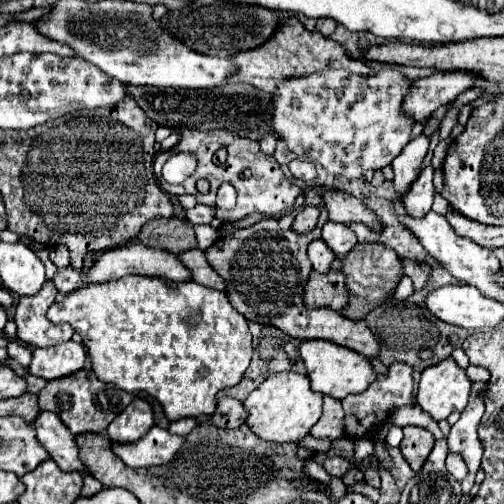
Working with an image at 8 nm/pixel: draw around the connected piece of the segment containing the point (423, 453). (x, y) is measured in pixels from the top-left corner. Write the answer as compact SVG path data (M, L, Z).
M406 426L402 430L404 430L404 438L400 444L400 452L404 454L410 468L418 472L434 446L434 436L428 430L418 426Z

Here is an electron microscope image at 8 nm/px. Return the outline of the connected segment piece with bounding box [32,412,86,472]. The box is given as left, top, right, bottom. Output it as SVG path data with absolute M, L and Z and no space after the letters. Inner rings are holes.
M42 412L32 426L40 444L48 450L50 458L60 466L60 470L86 472L86 466L78 456L76 436L64 426L64 422L60 422L60 418L56 418L56 414Z

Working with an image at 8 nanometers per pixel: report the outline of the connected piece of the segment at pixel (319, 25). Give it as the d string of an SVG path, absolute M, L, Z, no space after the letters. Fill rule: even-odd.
M320 18L320 20L314 20L314 30L324 34L324 36L330 36L334 30L336 30L336 20L330 20L330 18Z

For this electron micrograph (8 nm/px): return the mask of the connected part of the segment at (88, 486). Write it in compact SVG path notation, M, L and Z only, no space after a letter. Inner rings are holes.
M84 476L84 486L82 486L82 496L94 496L96 492L100 492L102 490L102 484L94 478L94 476Z

